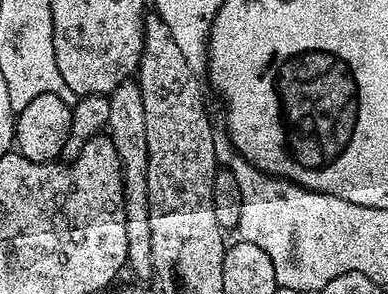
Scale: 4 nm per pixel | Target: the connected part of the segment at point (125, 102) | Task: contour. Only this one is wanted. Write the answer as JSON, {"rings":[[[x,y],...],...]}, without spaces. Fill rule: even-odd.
{"rings":[[[127,79],[108,95],[108,123],[106,129],[110,141],[116,147],[122,164],[122,182],[126,196],[126,226],[128,227],[128,255],[126,263],[129,272],[138,277],[153,278],[152,230],[148,223],[148,139],[144,135],[144,98],[140,96],[137,80]]]}

